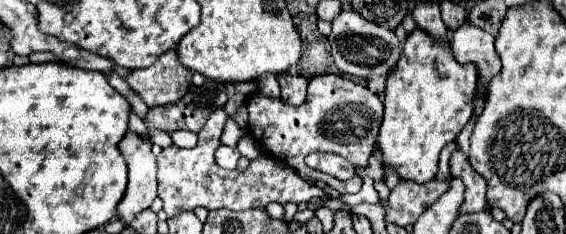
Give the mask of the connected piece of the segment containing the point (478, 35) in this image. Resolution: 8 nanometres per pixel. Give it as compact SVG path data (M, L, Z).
M469 20L451 32L451 48L461 64L473 62L479 66L483 88L487 88L487 80L501 70L501 60L495 50L495 36L473 26Z

